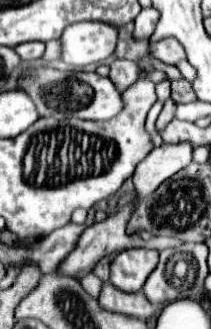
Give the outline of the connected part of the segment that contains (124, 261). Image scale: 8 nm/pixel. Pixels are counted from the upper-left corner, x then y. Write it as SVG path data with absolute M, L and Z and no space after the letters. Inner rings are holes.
M145 247L125 249L113 259L109 281L117 289L123 289L127 293L141 291L145 279L155 269L157 261L159 261L157 249L145 249Z

